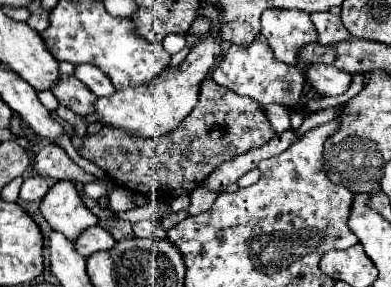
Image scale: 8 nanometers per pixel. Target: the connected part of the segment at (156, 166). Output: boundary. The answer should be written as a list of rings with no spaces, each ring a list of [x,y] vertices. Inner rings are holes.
[[[207,77],[201,83],[201,93],[199,93],[199,101],[197,101],[195,109],[183,119],[183,123],[175,131],[171,131],[163,137],[145,139],[145,137],[129,137],[123,131],[113,129],[113,127],[103,127],[97,135],[89,135],[89,137],[85,135],[85,147],[79,153],[85,159],[99,165],[111,179],[115,179],[125,189],[131,189],[131,191],[141,193],[145,197],[149,197],[149,193],[151,193],[155,197],[173,199],[177,195],[185,195],[185,193],[191,193],[193,189],[197,189],[199,183],[203,179],[207,179],[207,175],[219,163],[233,159],[237,155],[243,155],[245,151],[249,151],[253,147],[265,145],[273,135],[275,133],[271,131],[271,125],[265,117],[265,111],[259,103],[255,103],[255,99],[235,95],[233,91],[219,87],[211,77]]]

